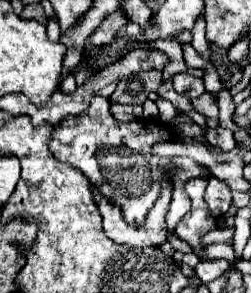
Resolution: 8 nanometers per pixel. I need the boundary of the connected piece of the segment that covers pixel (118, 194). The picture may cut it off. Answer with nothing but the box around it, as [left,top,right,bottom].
[49,97,177,225]

